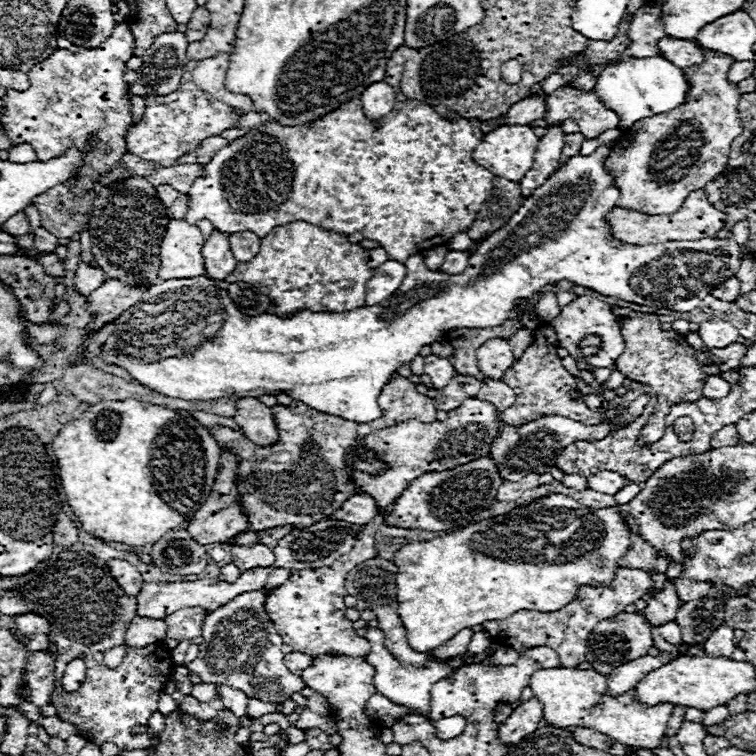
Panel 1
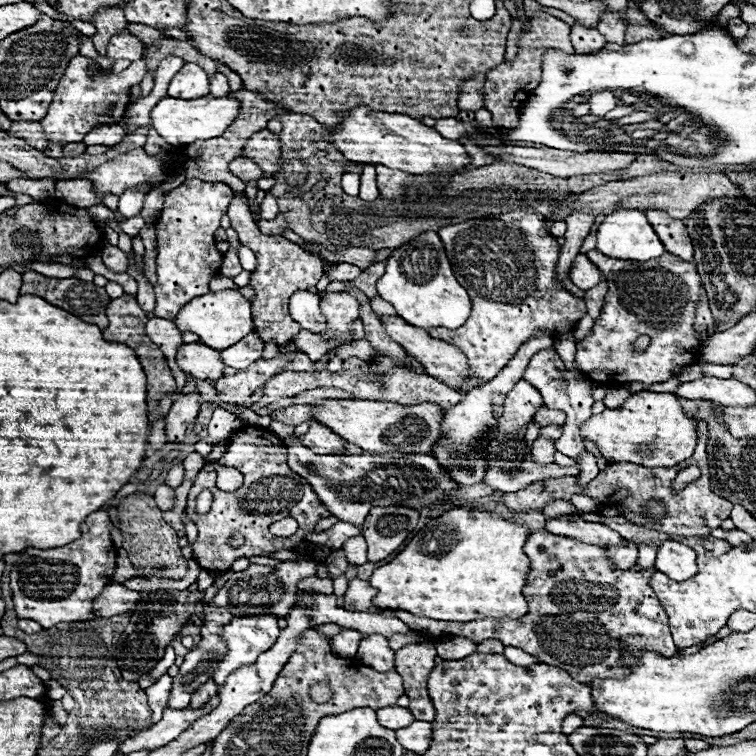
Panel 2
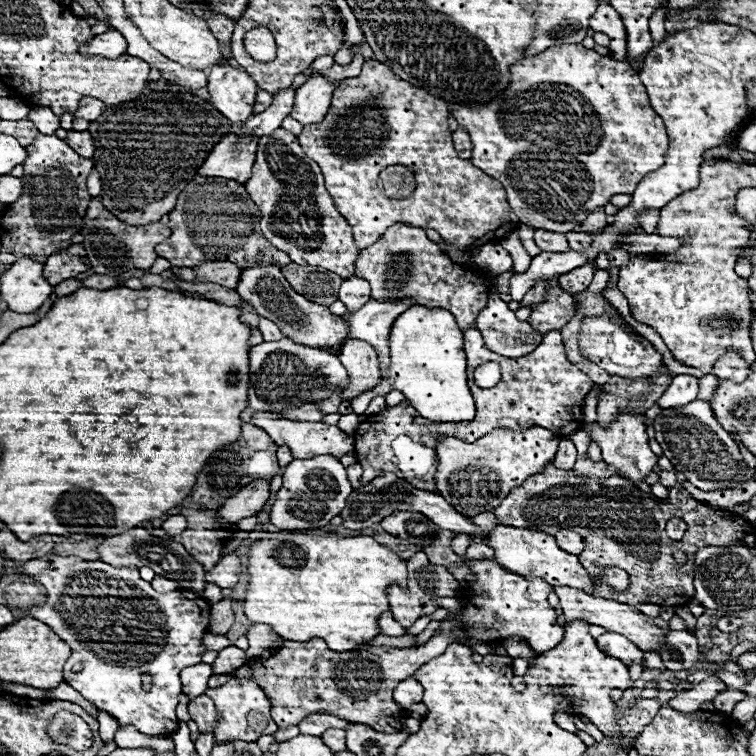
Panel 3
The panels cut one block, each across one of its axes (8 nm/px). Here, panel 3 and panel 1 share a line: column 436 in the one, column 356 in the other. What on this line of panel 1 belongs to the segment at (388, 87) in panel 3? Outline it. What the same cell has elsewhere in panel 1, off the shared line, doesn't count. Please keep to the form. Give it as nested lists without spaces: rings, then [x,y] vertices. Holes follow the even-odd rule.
[[[354,98],[352,102],[346,102],[344,106],[340,106],[338,110],[326,114],[324,118],[310,122],[308,126],[280,126],[278,122],[270,122],[268,126],[260,126],[260,128],[250,128],[250,132],[238,140],[234,140],[228,148],[220,150],[210,164],[204,164],[204,176],[196,178],[196,182],[192,184],[190,192],[188,192],[188,214],[186,214],[186,222],[190,224],[198,224],[200,220],[210,220],[214,224],[216,230],[224,232],[224,234],[234,234],[234,232],[254,232],[258,234],[258,238],[264,238],[272,228],[282,226],[282,224],[290,224],[290,222],[298,222],[298,220],[306,220],[318,228],[324,230],[334,230],[338,234],[352,234],[352,232],[362,232],[364,238],[378,242],[390,258],[394,258],[396,262],[406,262],[406,258],[410,258],[412,254],[426,250],[426,248],[434,248],[434,246],[444,246],[448,244],[448,240],[452,238],[452,234],[456,232],[466,232],[472,222],[476,220],[476,214],[480,212],[482,204],[488,200],[488,196],[492,194],[492,180],[494,174],[482,166],[478,166],[472,158],[474,148],[478,146],[478,142],[482,142],[484,134],[470,122],[470,120],[446,120],[442,118],[432,106],[428,106],[426,102],[418,102],[418,100],[406,100],[406,102],[396,102],[394,110],[384,116],[378,122],[370,122],[364,112],[362,112],[362,104],[358,98]]]

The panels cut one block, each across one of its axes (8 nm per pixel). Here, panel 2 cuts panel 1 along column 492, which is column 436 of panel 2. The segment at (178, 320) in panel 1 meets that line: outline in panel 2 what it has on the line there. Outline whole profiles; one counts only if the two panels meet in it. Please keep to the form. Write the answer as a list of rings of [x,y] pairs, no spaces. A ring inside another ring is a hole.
[[[422,232],[414,236],[406,246],[400,246],[386,260],[386,272],[378,278],[378,294],[390,302],[398,316],[416,328],[460,328],[470,314],[470,298],[466,290],[454,278],[446,250],[438,238],[438,232]]]

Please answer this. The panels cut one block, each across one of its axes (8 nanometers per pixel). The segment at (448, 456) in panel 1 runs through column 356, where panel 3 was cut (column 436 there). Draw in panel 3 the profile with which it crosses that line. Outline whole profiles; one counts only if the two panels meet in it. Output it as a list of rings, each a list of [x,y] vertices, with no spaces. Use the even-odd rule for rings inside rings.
[[[528,428],[524,432],[514,430],[494,430],[482,436],[474,444],[466,444],[458,438],[444,438],[436,446],[438,470],[434,474],[436,492],[454,506],[460,514],[472,518],[480,512],[496,508],[506,494],[520,486],[528,476],[544,470],[548,462],[554,460],[560,438],[546,428]]]

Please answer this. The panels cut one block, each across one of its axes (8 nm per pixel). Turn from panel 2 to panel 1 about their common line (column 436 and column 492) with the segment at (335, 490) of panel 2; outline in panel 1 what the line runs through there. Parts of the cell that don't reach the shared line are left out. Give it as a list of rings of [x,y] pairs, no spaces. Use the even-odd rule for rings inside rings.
[[[486,456],[478,458],[474,462],[468,462],[466,466],[458,466],[454,470],[444,472],[428,472],[416,478],[400,498],[394,500],[392,512],[384,518],[386,524],[396,528],[412,528],[412,530],[428,530],[428,532],[440,532],[440,530],[452,530],[462,528],[482,512],[492,506],[496,500],[496,490],[500,488],[504,480],[498,476],[496,464]]]

